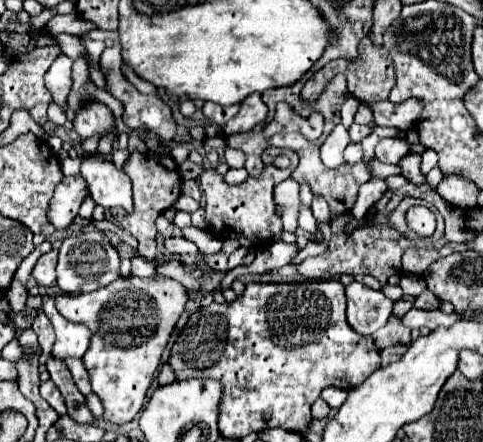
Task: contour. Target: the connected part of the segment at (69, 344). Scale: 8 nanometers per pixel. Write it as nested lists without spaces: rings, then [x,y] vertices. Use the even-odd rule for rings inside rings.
[[[50,296],[44,298],[44,306],[42,306],[44,314],[48,316],[48,320],[54,326],[54,334],[56,334],[56,342],[52,346],[50,356],[56,360],[68,360],[68,358],[82,358],[88,342],[90,342],[90,330],[86,326],[80,324],[72,324],[68,322],[64,316],[58,314],[54,302]]]

